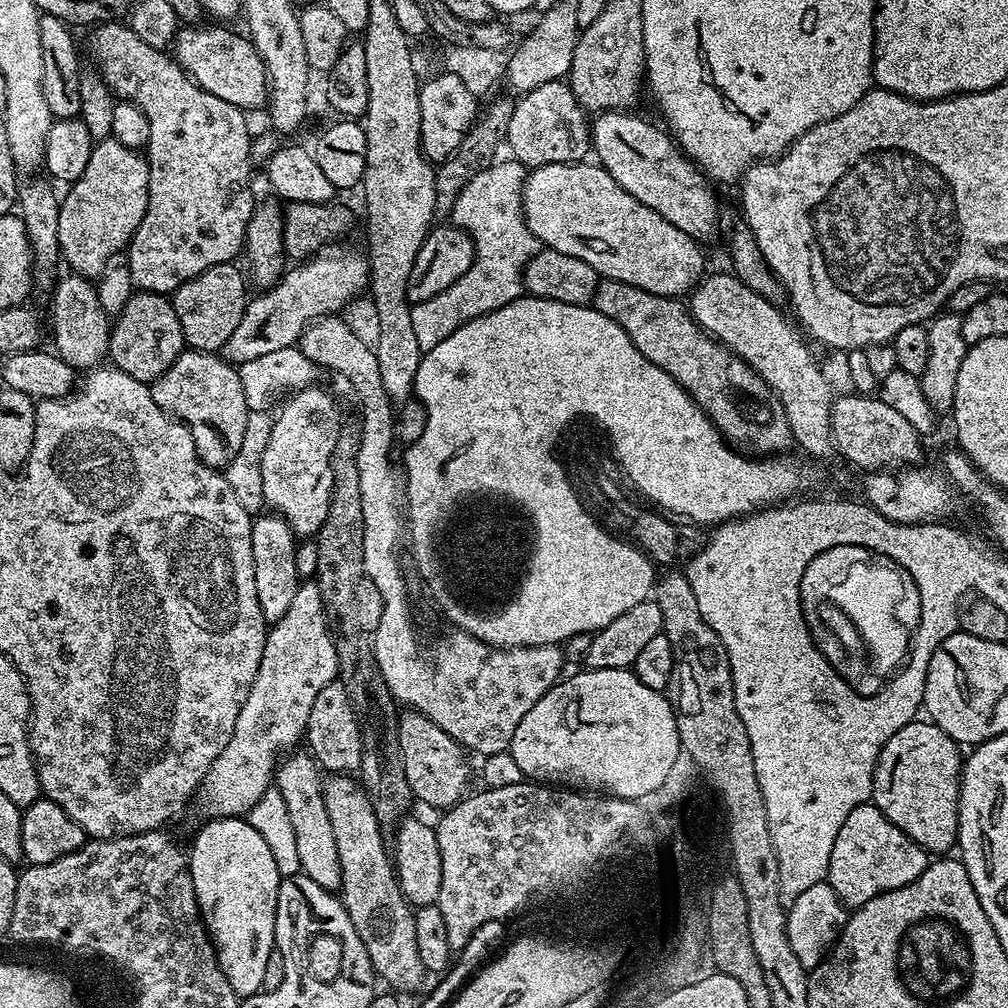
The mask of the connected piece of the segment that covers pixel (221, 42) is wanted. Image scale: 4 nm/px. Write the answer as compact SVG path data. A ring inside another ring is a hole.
M184 26L176 33L174 58L180 63L180 67L192 77L193 82L202 86L202 90L214 94L214 98L222 98L222 102L230 102L230 106L245 110L261 107L268 98L268 71L251 39L247 35L239 36L238 33L231 32L228 29L231 27L228 26L212 29L196 27L200 26Z

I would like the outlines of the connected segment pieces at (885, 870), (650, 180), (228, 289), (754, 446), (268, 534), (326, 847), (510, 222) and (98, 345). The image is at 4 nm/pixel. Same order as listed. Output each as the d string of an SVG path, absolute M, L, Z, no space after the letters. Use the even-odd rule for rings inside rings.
M859 804L850 814L846 814L846 822L842 822L842 830L838 830L838 838L834 838L834 850L830 850L830 862L828 863L828 879L826 883L838 894L841 904L845 909L855 910L861 908L870 898L878 898L878 894L898 890L910 882L914 882L924 871L928 869L930 863L929 853L914 843L914 841L882 810L878 810L875 804Z
M632 110L602 112L591 121L591 151L594 156L596 152L595 159L600 167L608 171L610 178L614 178L614 182L618 182L618 186L622 186L622 190L626 190L626 194L634 194L634 198L638 198L638 202L642 202L642 206L650 206L650 210L662 214L662 218L666 218L666 222L678 226L678 230L682 230L693 240L704 242L707 236L717 235L722 205L720 205L719 198L708 189L709 178L681 152L680 145L659 123L657 123L658 125L651 124L650 121L635 116L636 114Z
M235 263L210 266L210 270L190 278L190 282L186 282L171 293L174 314L178 314L184 343L189 349L219 353L230 338L230 334L238 330L238 322L242 322L242 314L244 307L248 305L250 291L248 292L249 285L246 283L245 273L243 271L240 273L236 267Z
M601 279L596 285L596 293L591 307L598 309L606 318L618 322L622 330L642 350L642 354L654 366L666 370L678 386L682 386L690 394L690 398L710 418L710 422L723 434L725 440L733 448L745 454L780 454L785 451L787 444L793 443L792 430L786 420L779 400L772 393L772 387L749 366L743 358L735 354L720 341L715 340L710 333L698 326L691 311L684 308L679 299L670 296L650 294L638 286L630 286L626 282Z
M260 514L252 522L252 553L254 554L254 586L258 589L258 602L269 625L276 624L290 610L294 594L298 594L302 578L298 574L296 546L298 537L292 527L278 515Z
M300 751L285 755L277 763L274 787L286 801L286 814L290 814L290 827L294 829L294 846L298 846L300 872L314 878L314 882L318 882L318 886L322 886L327 892L336 892L340 887L342 870L338 858L338 842L334 842L334 826L330 826L330 814L324 801L326 785L320 781L322 769L316 763L315 756L307 751Z
M505 158L504 161L493 162L488 167L483 168L458 194L450 213L451 223L467 232L472 239L472 245L476 253L474 262L454 286L442 290L442 294L434 294L421 304L412 305L412 321L414 322L414 335L418 338L418 346L421 350L427 350L438 346L442 338L450 338L454 330L461 328L468 320L473 320L479 316L490 314L510 302L519 300L524 292L524 268L530 262L530 258L535 252L541 251L542 245L537 240L535 234L530 230L530 226L524 217L524 177L526 169L524 165L516 160Z
M67 274L55 283L52 295L52 334L53 349L61 360L78 372L86 372L99 367L106 359L109 350L111 321L98 300L95 285L87 278Z

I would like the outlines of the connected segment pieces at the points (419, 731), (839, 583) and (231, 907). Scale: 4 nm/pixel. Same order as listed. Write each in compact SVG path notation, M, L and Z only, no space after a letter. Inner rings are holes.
M405 711L400 716L400 761L406 770L406 782L410 786L413 797L432 808L447 810L453 808L460 800L469 795L468 760L460 741L450 738L446 730L442 730L430 718L421 712Z
M834 546L818 554L802 574L800 605L804 607L804 618L821 654L861 696L872 695L872 680L887 681L905 663L912 633L920 620L920 595L914 578L898 562L862 546Z
M235 816L212 818L209 824L201 826L200 833L193 838L192 852L190 848L186 856L186 863L188 865L188 873L192 879L192 885L194 886L196 904L200 908L200 915L211 939L212 946L216 949L216 960L220 964L222 974L226 974L226 982L230 982L230 986L235 990L237 997L247 998L256 995L262 989L262 977L266 970L266 962L276 948L276 907L278 906L278 886L282 879L278 866L274 866L274 854L270 854L270 846L266 846L266 838L262 838L262 834L258 834L258 830L254 830L254 826L250 826L247 819Z

